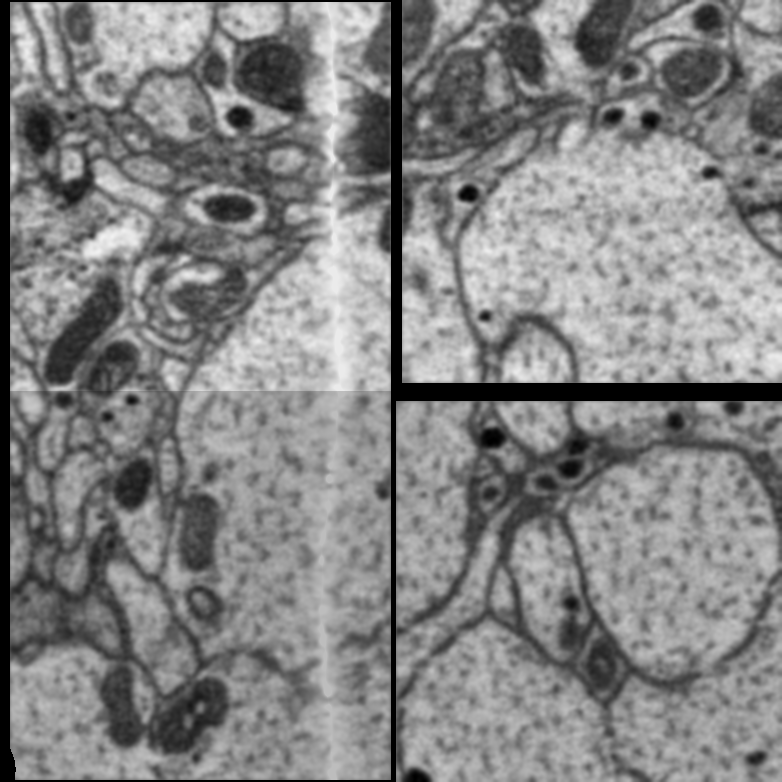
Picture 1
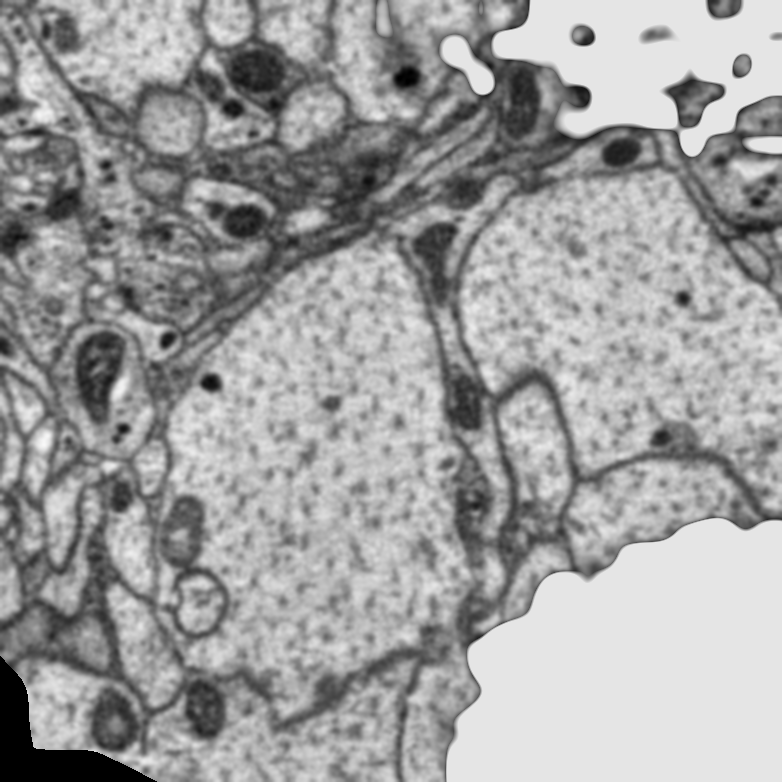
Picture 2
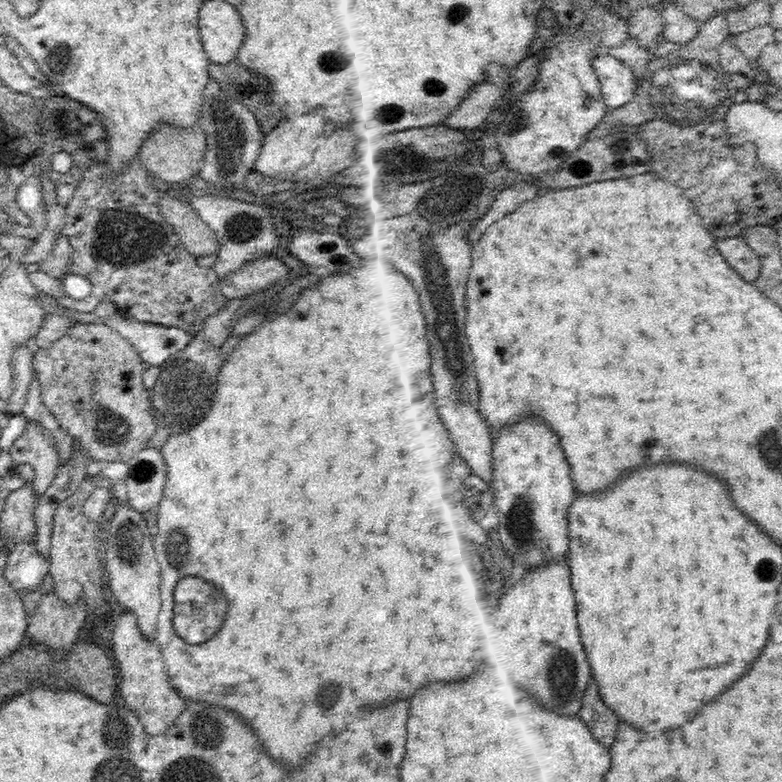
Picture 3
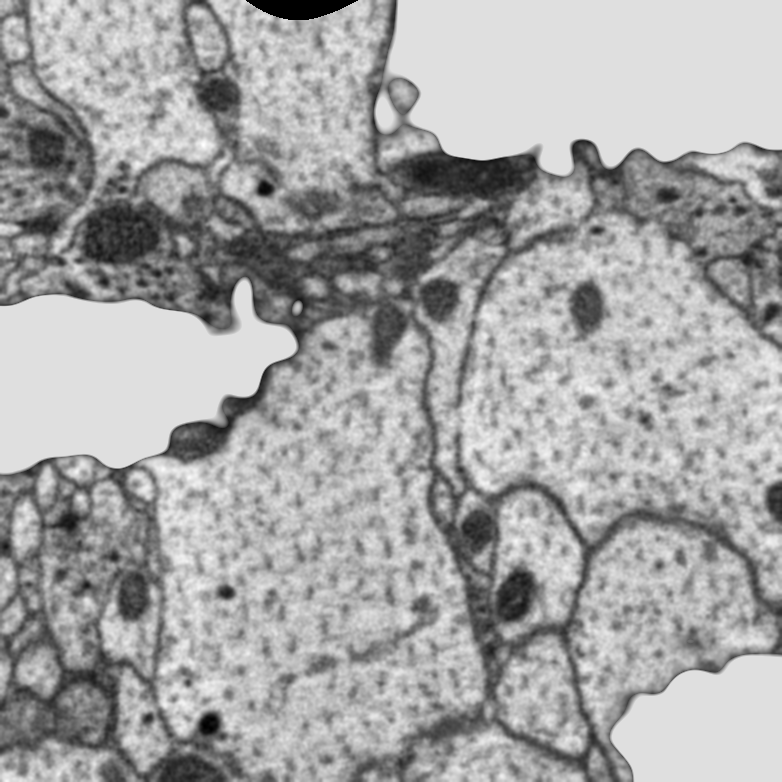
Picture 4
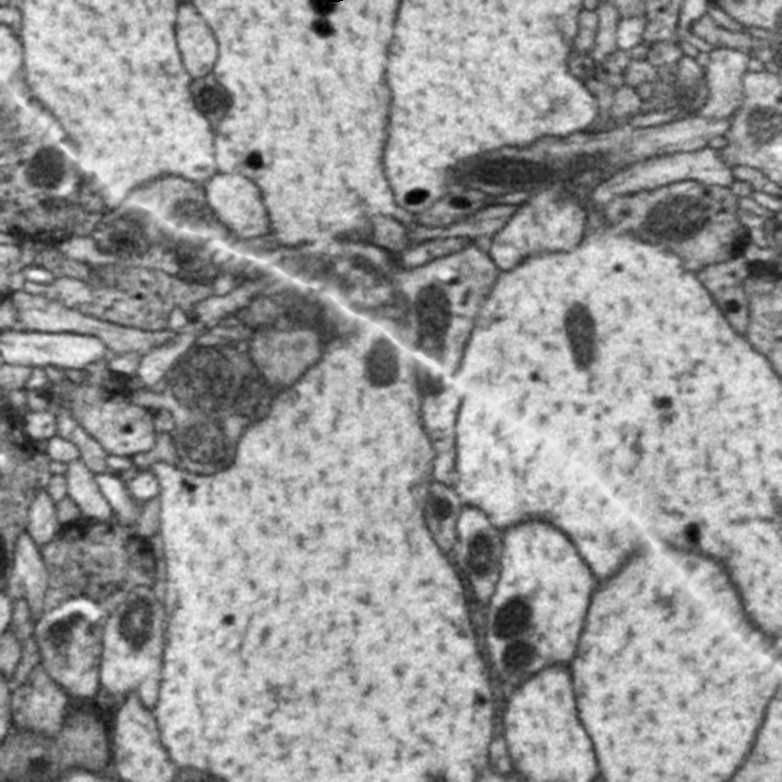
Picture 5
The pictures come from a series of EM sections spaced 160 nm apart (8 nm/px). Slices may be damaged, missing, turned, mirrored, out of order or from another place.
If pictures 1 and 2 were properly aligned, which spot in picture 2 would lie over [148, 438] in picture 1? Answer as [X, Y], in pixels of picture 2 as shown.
[138, 433]

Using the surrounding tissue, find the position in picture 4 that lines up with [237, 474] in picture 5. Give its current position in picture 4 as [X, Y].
[232, 470]

